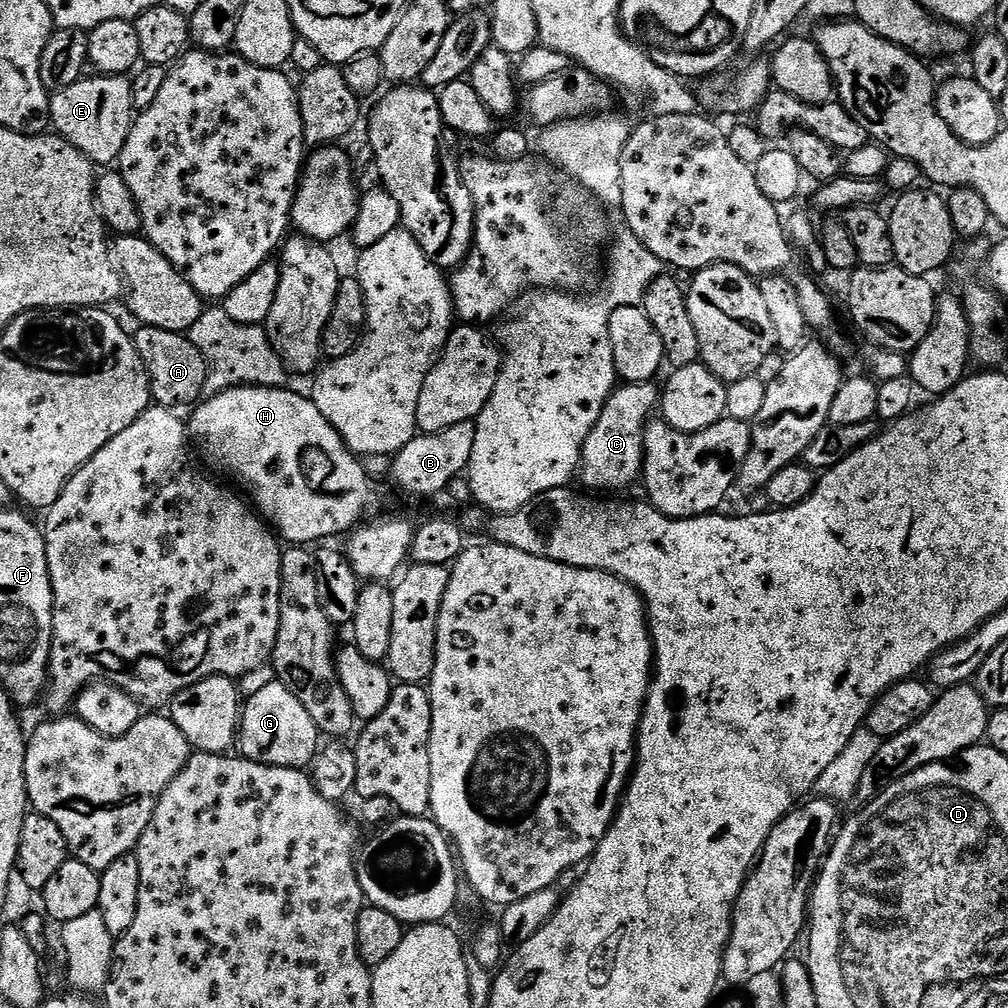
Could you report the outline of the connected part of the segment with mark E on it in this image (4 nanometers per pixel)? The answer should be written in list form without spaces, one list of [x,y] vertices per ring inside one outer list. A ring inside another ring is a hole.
[[[92,74],[50,96],[50,124],[55,135],[70,142],[96,166],[112,166],[119,161],[133,119],[132,81],[127,75]]]

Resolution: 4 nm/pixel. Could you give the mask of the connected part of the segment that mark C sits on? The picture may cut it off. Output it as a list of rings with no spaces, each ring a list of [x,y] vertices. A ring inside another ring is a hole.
[[[621,383],[613,391],[611,398],[606,402],[598,422],[590,430],[586,442],[582,446],[578,480],[588,488],[593,488],[596,494],[620,494],[623,488],[641,479],[644,470],[644,428],[650,423],[654,409],[659,405],[661,389],[655,383],[626,384]]]

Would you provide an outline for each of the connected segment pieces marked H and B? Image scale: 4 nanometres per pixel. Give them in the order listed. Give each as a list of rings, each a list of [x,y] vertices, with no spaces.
[[[287,387],[227,389],[197,403],[191,409],[192,420],[190,416],[187,426],[191,439],[208,451],[209,458],[218,467],[225,468],[232,476],[240,475],[252,495],[255,511],[271,525],[281,541],[288,540],[284,542],[292,546],[308,546],[311,540],[324,542],[327,536],[343,537],[351,533],[361,522],[379,513],[376,511],[383,506],[384,496],[380,484],[362,470],[356,454],[350,451],[334,426],[322,418],[322,410],[307,395],[288,391]]]
[[[471,420],[458,422],[458,426],[450,426],[441,432],[426,432],[413,436],[402,450],[391,457],[391,479],[396,479],[396,484],[404,492],[412,496],[436,496],[443,493],[451,480],[457,479],[467,469],[470,454],[474,450],[475,423]]]

